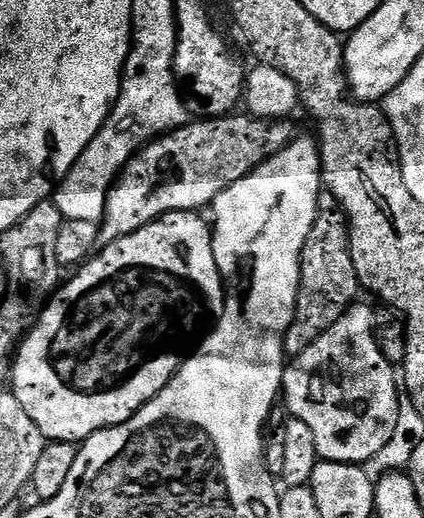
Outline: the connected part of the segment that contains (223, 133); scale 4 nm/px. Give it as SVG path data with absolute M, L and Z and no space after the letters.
M234 116L194 119L143 145L130 158L128 164L118 174L117 181L110 187L110 193L106 197L106 210L98 225L97 244L102 247L108 246L124 235L132 235L140 227L158 217L163 217L166 213L202 211L205 205L206 208L213 206L218 194L232 183L244 179L253 169L259 169L270 157L275 157L277 153L287 149L296 136L296 130L286 119Z

